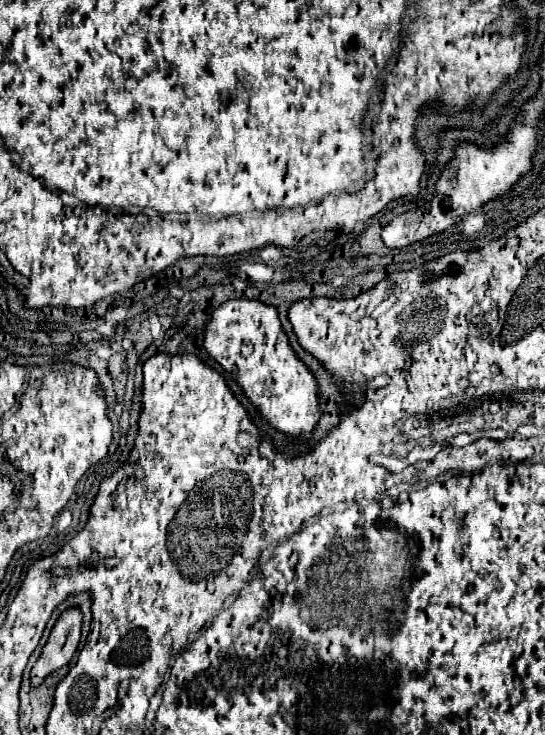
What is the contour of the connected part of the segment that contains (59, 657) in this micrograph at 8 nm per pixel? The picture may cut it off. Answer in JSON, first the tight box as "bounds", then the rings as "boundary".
{"bounds":[31,608,83,686],"boundary":[[[67,608],[59,616],[39,660],[31,670],[33,686],[39,686],[53,670],[65,666],[73,658],[81,638],[81,622],[83,622],[83,616],[79,608]]]}

